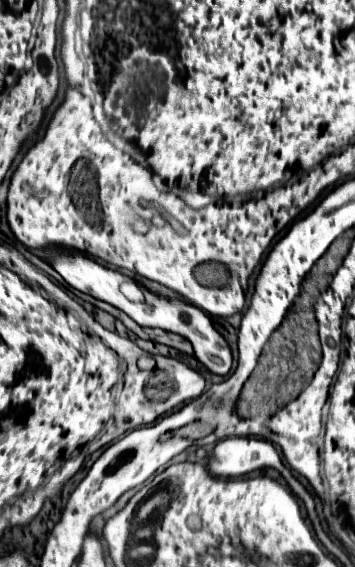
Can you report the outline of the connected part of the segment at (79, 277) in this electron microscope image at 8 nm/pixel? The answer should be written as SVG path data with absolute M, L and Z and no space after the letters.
M56 254L50 264L72 288L76 288L76 290L80 290L84 294L90 294L90 296L94 296L94 298L98 298L102 302L108 302L108 304L120 308L122 312L126 312L140 326L144 326L144 328L162 328L162 330L176 332L176 334L184 336L188 342L192 342L194 356L212 374L224 376L224 374L230 372L230 368L232 368L230 346L220 336L220 332L212 326L210 318L200 308L196 308L196 306L192 306L192 304L188 304L184 300L178 300L178 298L158 296L158 294L150 292L148 288L138 286L136 280L132 280L130 276L126 276L126 274L122 274L118 270L104 268L98 262L94 262L94 260L86 258L86 256L80 256L80 254L74 254L74 256Z

